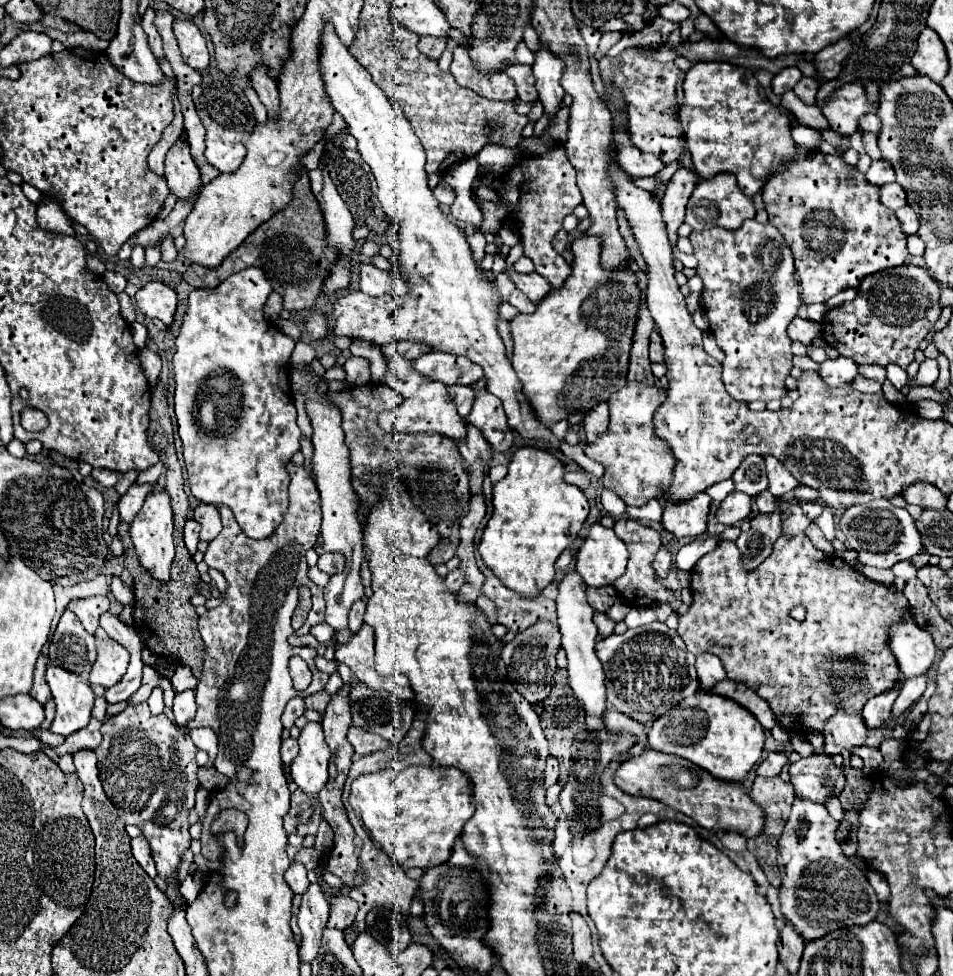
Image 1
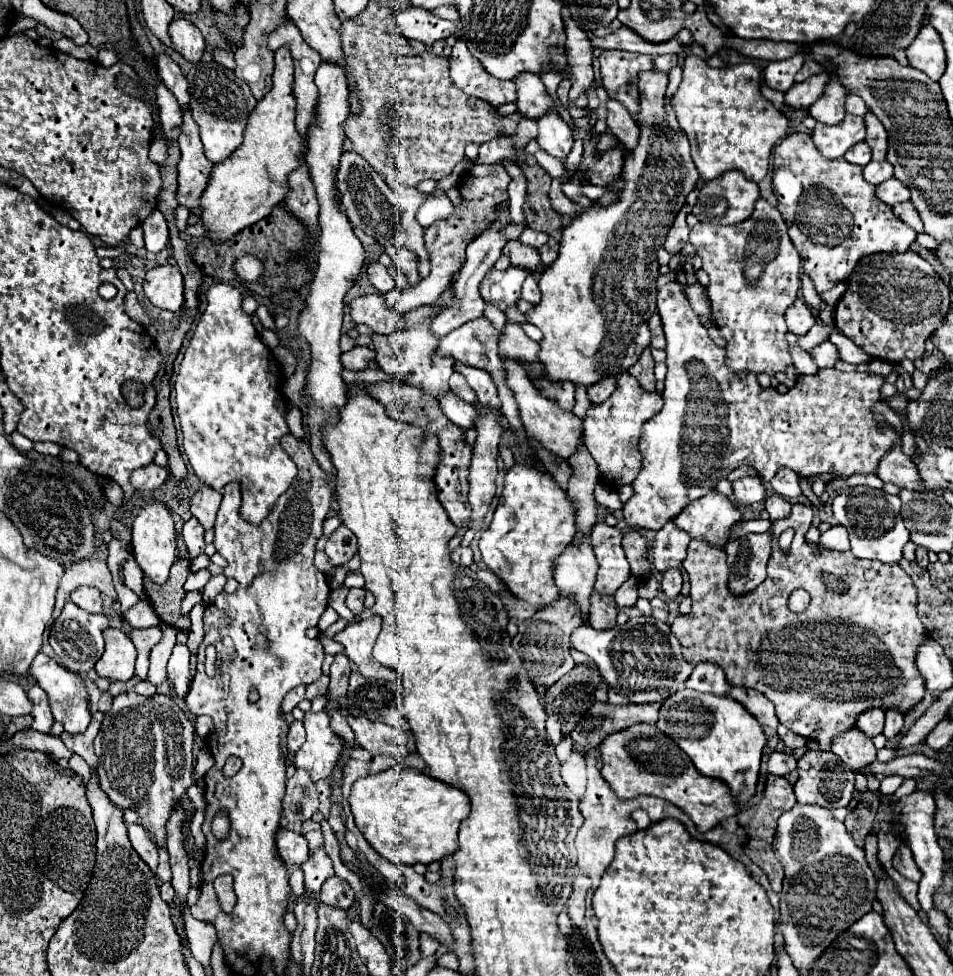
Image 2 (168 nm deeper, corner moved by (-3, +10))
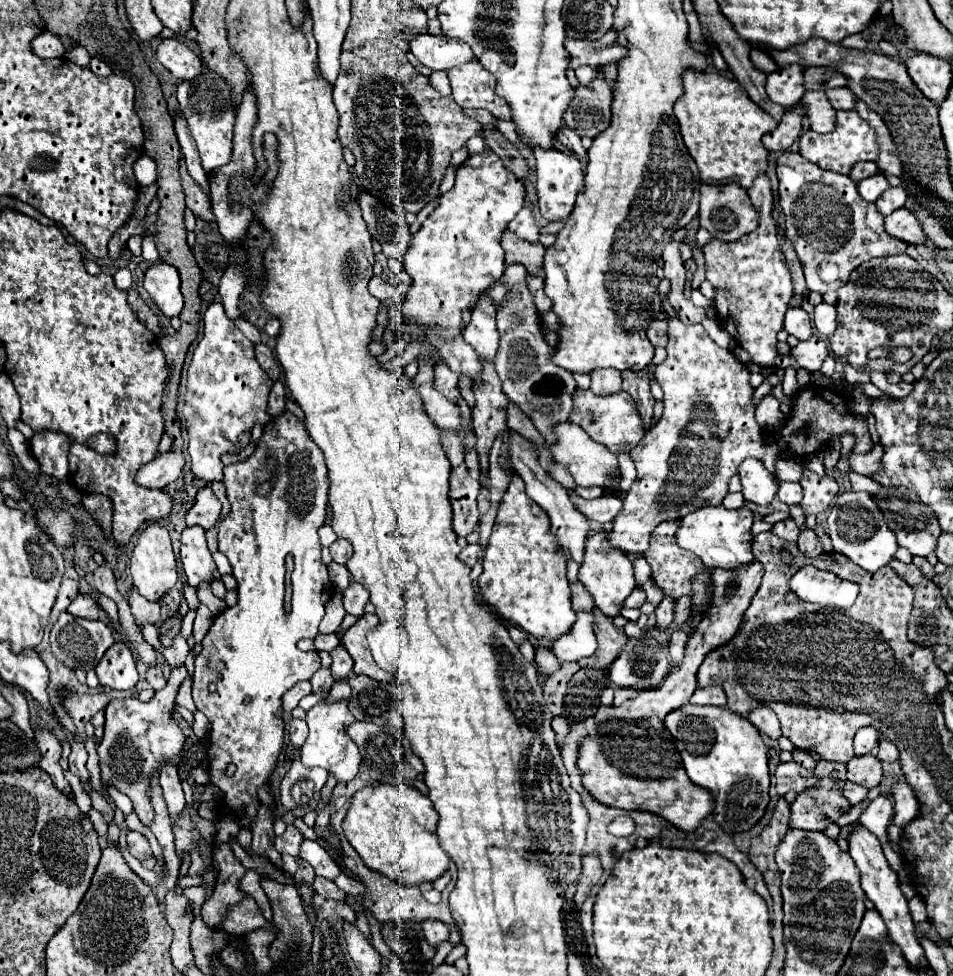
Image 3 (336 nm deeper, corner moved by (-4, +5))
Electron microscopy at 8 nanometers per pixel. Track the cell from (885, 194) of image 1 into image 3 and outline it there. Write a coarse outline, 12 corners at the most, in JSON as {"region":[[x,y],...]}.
{"region":[[890,187],[876,199],[882,215],[904,207],[904,187]]}

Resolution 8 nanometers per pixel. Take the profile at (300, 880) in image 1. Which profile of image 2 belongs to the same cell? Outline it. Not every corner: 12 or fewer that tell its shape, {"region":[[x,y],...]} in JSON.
{"region":[[279,830],[277,850],[287,866],[309,858],[301,834]]}

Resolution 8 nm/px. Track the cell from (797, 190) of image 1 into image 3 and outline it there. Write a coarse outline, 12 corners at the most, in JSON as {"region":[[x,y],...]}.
{"region":[[778,157],[784,235],[810,291],[906,251],[856,183]]}

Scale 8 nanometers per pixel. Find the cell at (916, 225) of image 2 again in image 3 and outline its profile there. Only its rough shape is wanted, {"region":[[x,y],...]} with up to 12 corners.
{"region":[[904,207],[884,217],[888,235],[904,243],[924,243],[914,213]]}

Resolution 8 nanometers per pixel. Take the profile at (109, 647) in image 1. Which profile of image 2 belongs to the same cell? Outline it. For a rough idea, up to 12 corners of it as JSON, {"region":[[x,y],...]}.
{"region":[[105,628],[99,676],[129,680],[137,650],[129,636]]}

